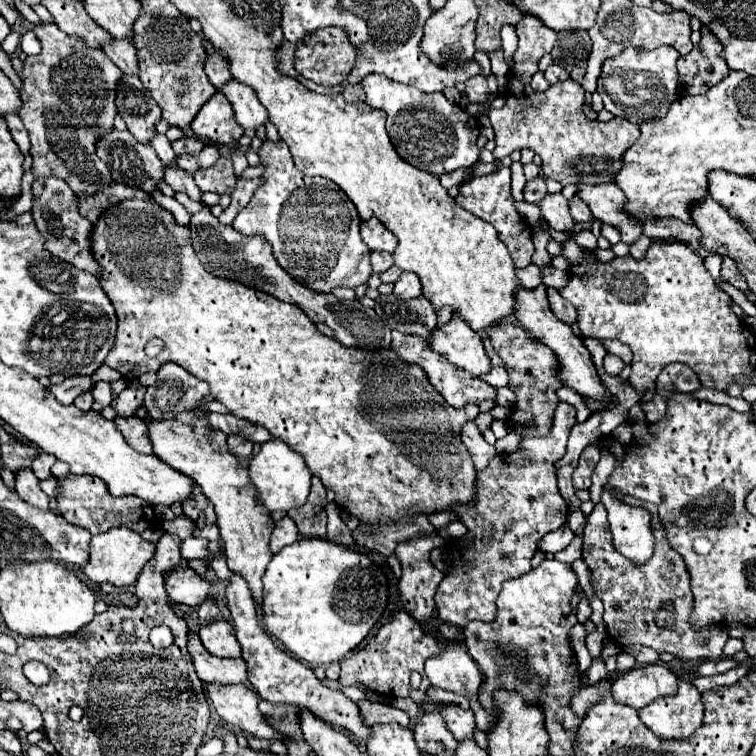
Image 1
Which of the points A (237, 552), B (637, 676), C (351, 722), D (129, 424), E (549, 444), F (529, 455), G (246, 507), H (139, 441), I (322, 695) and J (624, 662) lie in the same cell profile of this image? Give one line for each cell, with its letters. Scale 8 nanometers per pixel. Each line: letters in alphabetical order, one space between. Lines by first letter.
A G
B
C I
D H
E F
J

